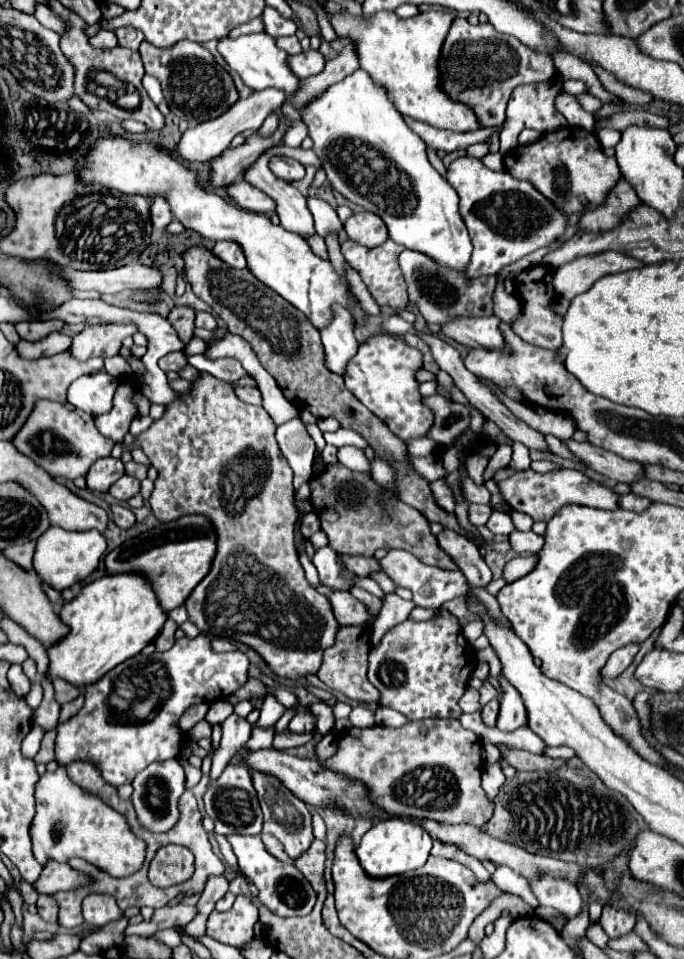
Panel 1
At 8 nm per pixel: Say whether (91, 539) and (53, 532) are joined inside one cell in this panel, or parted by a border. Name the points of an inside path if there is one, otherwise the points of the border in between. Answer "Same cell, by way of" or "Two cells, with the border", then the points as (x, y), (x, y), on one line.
Same cell, by way of (72, 535)

